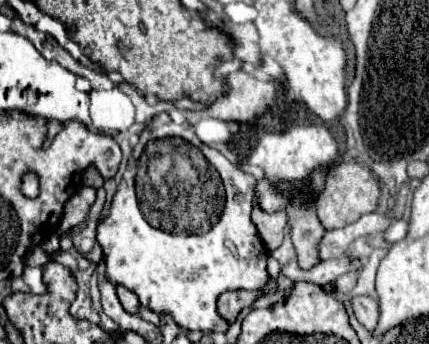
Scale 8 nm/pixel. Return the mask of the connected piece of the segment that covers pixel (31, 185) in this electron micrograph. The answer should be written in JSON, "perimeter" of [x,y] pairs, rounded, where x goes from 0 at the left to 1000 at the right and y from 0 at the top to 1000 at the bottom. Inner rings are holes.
{"perimeter":[[[61,503],[56,515],[51,515],[51,538],[47,538],[47,549],[51,549],[51,561],[61,567],[61,573],[70,573],[70,578],[79,578],[84,567],[89,567],[89,509],[84,503]]]}

